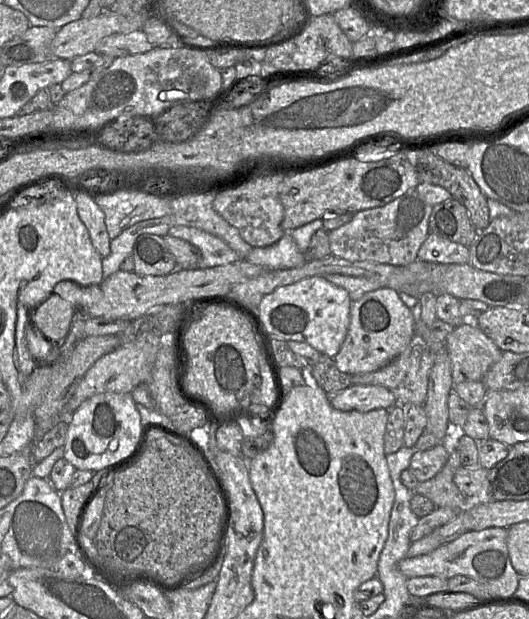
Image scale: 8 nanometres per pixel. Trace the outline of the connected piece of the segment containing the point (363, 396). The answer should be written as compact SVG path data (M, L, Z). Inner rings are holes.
M350 385L334 395L329 395L329 401L336 410L359 412L389 409L396 404L393 393L379 385Z

